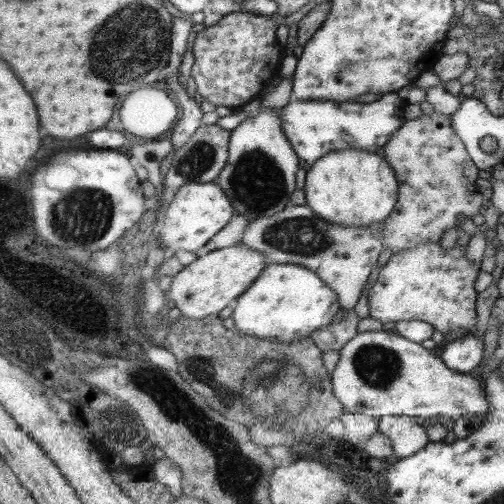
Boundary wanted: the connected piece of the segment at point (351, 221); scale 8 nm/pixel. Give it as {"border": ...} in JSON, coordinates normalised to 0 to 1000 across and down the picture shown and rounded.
{"border":[[[683,296],[635,312],[611,337],[603,369],[607,407],[631,431],[663,444],[726,450],[764,438],[790,393],[790,355],[758,306]]]}

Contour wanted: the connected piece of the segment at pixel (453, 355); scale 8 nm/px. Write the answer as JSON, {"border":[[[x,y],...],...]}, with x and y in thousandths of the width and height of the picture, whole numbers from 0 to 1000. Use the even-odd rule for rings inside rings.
{"border":[[[938,657],[921,669],[889,677],[875,710],[889,730],[905,738],[929,740],[952,722],[960,702],[960,679],[948,665],[940,665]]]}

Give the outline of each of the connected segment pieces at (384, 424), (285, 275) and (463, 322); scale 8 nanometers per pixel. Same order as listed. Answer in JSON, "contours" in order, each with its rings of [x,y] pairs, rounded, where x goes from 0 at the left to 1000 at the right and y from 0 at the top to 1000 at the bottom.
{"contours":[[[[762,825],[750,831],[750,859],[766,865],[780,881],[788,909],[817,905],[855,877],[843,841],[829,841],[823,827]]],[[[534,524],[516,540],[516,548],[504,556],[476,589],[468,593],[470,609],[460,621],[466,649],[508,671],[528,675],[552,675],[573,679],[613,669],[627,651],[639,651],[661,639],[663,625],[677,615],[669,585],[643,563],[643,558],[611,532],[595,524]]],[[[833,482],[806,500],[778,506],[770,520],[748,538],[748,554],[734,575],[730,627],[754,635],[758,643],[833,635],[857,643],[869,659],[901,659],[901,655],[940,655],[946,645],[944,597],[950,583],[940,573],[940,560],[952,544],[954,522],[937,522],[925,510],[925,486],[905,484],[895,496],[879,496],[873,482]]]]}

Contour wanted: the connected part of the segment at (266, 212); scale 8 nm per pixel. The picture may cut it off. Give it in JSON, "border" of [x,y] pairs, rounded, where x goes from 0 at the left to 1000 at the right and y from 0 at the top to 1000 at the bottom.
{"border":[[[520,210],[510,230],[500,230],[478,242],[456,266],[454,312],[440,341],[431,349],[429,363],[452,389],[464,421],[472,429],[488,429],[492,440],[508,433],[540,429],[556,417],[563,417],[575,405],[575,389],[587,377],[587,343],[595,333],[591,308],[583,302],[579,286],[563,270],[560,238],[556,238],[556,214]]]}

